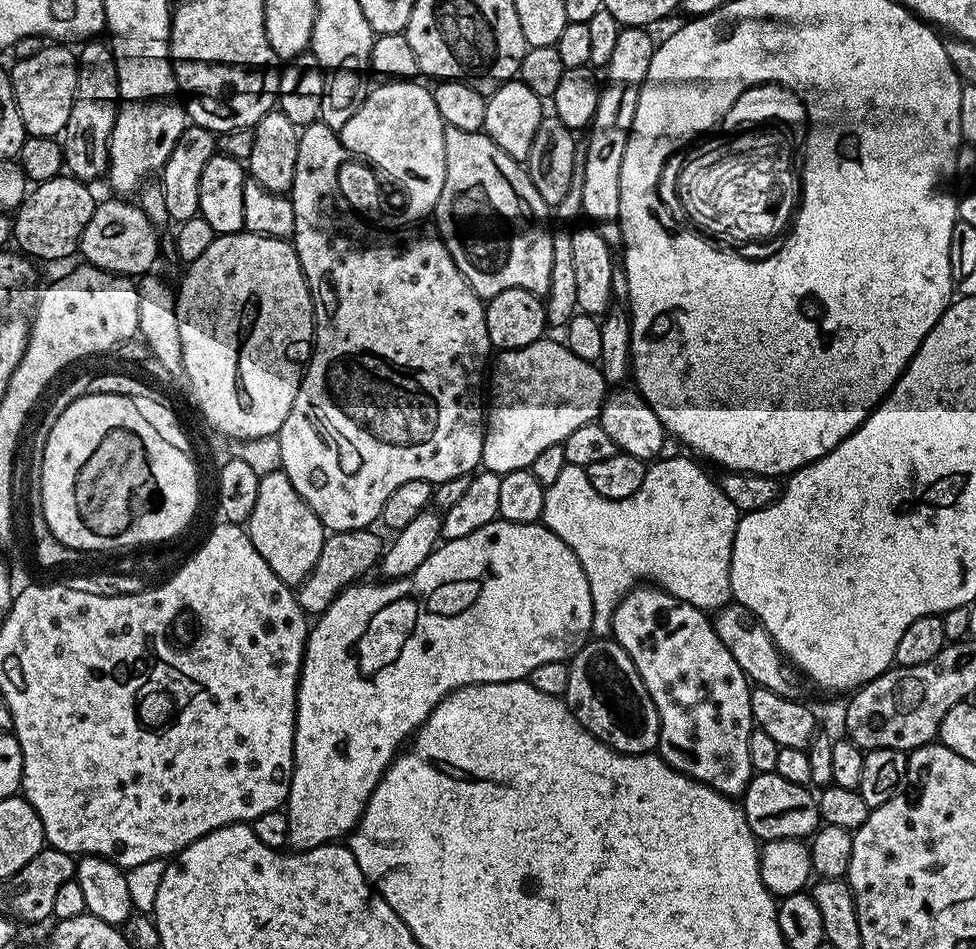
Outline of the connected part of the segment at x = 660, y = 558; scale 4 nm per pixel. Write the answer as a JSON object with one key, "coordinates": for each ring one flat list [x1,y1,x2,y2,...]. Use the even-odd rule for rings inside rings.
{"coordinates":[[673,454,667,462,656,460,649,463,646,467,646,478,642,478,642,486,638,486,638,490,634,490,634,494,630,494,630,498,622,498,621,500,602,498,602,494,598,494,598,490,594,490,594,486,590,486,590,478,586,478,585,469,582,466,570,466,569,464,562,466,558,479,555,482,550,482,550,486,544,489,544,515,542,523,544,527,551,530,554,534,558,534,558,538,562,538,562,542,566,542,566,546,570,546,570,550,574,550,574,554,586,574,586,582,590,586,590,602,592,603,591,635,593,637,604,638,611,633,614,610,619,606,625,594,631,588,637,587,638,582,651,582,658,588,665,588,671,596,676,596,682,602,705,610,719,610,733,599,732,583,730,582,730,562,732,561,734,534,742,514,736,509,734,502,730,502,730,498,726,498,726,494,722,494,719,483,715,479,711,480,695,464,697,461,691,455,688,456]]}

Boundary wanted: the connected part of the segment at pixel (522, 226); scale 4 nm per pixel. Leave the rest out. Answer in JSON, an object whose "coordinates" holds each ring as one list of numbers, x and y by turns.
{"coordinates":[[445,127,445,152,445,181,434,209,435,231,444,241,450,258,454,258,468,285,485,302,502,294,502,290,515,288,530,290,541,298,547,296,553,234,553,229,548,228,550,207,534,188,527,167,521,161,510,158,510,154,499,148,483,130,471,132]]}

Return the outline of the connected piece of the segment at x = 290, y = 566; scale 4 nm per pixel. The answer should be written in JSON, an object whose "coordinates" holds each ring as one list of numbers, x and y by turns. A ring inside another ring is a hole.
{"coordinates":[[283,470,260,477,258,502,254,502,246,531,250,542,254,542,254,550,266,558,266,566,270,566,281,582,289,586,298,586,308,577,310,570,314,570,314,562,318,562,318,554,322,554,326,535,318,514,314,514,298,490,294,490,294,482,286,478]]}

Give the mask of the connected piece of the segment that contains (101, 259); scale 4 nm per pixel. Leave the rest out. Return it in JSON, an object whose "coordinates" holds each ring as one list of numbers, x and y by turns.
{"coordinates":[[112,198,97,203,90,222,80,239,79,255,94,268,103,272,115,272,117,276,140,278,153,271,152,263,160,252,160,240,156,237,157,225,141,210,139,203,127,204,127,199]]}

